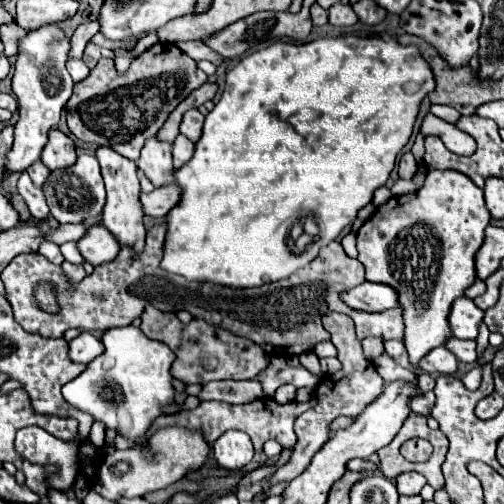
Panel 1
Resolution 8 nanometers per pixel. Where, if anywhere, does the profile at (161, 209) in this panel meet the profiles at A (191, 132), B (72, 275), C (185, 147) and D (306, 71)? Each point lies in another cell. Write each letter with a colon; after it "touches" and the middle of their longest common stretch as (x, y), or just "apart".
A: apart
B: apart
C: apart
D: touches (179, 199)

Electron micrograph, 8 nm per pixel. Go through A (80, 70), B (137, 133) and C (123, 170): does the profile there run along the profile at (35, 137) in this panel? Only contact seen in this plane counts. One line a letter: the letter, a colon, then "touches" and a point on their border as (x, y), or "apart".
A: touches (68, 72)
B: touches (70, 96)
C: apart

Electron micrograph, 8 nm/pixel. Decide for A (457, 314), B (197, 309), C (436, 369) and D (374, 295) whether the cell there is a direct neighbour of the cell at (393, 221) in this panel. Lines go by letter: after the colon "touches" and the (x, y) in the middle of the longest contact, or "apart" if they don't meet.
A: touches (448, 314)
B: touches (403, 320)
C: touches (428, 352)
D: touches (389, 286)

